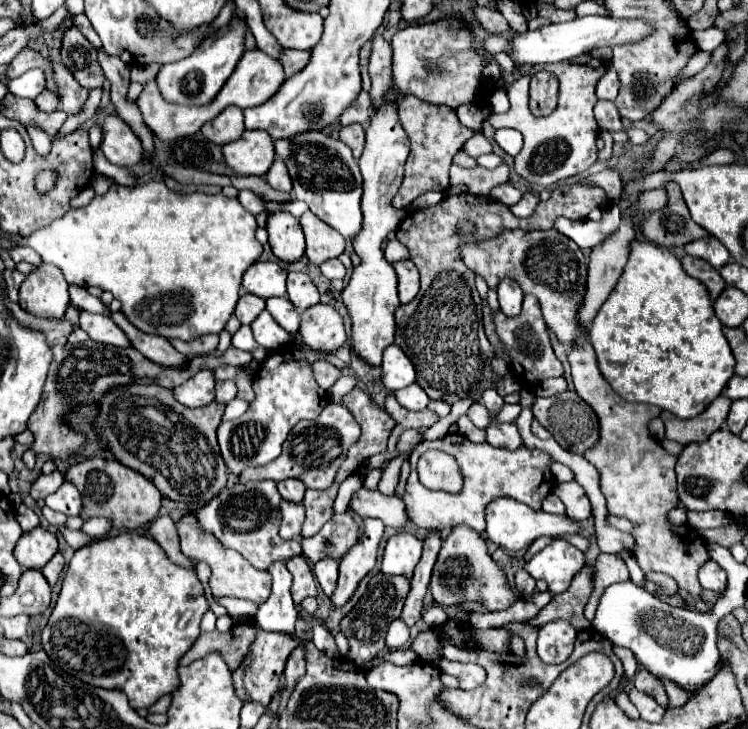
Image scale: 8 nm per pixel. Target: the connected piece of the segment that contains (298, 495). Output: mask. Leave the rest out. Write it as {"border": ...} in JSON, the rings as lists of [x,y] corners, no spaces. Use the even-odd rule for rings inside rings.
{"border":[[[287,478],[287,480],[281,480],[279,484],[279,494],[289,500],[289,502],[301,502],[303,500],[303,494],[305,494],[305,484],[295,480],[295,478]]]}

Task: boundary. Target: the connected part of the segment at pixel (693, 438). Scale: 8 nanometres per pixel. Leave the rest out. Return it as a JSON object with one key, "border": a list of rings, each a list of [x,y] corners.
{"border":[[[725,396],[715,398],[705,412],[701,412],[695,418],[681,420],[675,418],[671,412],[661,412],[661,420],[665,422],[665,436],[669,440],[675,440],[679,444],[691,444],[691,442],[705,442],[709,434],[719,430],[729,414],[731,400]]]}

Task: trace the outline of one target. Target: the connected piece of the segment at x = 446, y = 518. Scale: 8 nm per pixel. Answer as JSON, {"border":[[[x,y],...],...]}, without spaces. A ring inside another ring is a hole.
{"border":[[[449,432],[447,436],[439,438],[439,440],[425,440],[421,442],[409,456],[411,462],[411,476],[407,480],[407,490],[403,494],[403,502],[407,506],[407,516],[413,524],[417,524],[419,528],[441,528],[441,530],[451,530],[459,524],[465,524],[469,528],[473,528],[475,532],[485,532],[485,506],[487,502],[491,502],[493,498],[499,496],[509,496],[515,498],[527,506],[531,506],[533,510],[541,510],[541,502],[547,494],[553,492],[555,486],[555,476],[551,474],[551,462],[553,458],[543,452],[543,450],[535,450],[535,448],[527,448],[525,444],[519,446],[517,450],[503,450],[503,448],[495,448],[487,442],[475,444],[471,442],[467,436],[459,434],[459,432]],[[427,450],[443,450],[447,454],[451,454],[457,464],[459,470],[463,474],[463,488],[459,494],[451,494],[451,492],[435,492],[435,490],[427,490],[419,478],[417,478],[417,460],[423,452]]]}

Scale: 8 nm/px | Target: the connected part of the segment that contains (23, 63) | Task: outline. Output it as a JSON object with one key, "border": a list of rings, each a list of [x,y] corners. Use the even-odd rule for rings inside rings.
{"border":[[[31,46],[23,48],[15,60],[9,62],[9,68],[7,68],[7,78],[17,78],[21,74],[25,74],[27,70],[33,70],[33,68],[41,68],[45,72],[45,88],[51,90],[57,98],[61,98],[59,94],[59,86],[55,84],[55,78],[53,78],[53,66],[51,66],[51,60],[47,56],[43,56],[39,50],[33,50]]]}

